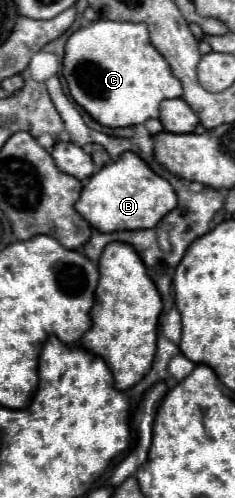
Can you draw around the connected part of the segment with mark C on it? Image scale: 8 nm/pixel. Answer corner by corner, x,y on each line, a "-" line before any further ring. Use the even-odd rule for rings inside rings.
96,20
76,30
66,42
62,74
68,82
68,90
72,98
76,100
76,104
80,104
96,122
108,128
134,126
134,124
144,124
150,118
158,118
162,100
182,96
182,84
172,74
164,56
150,44
148,28
144,24
134,24
134,22

